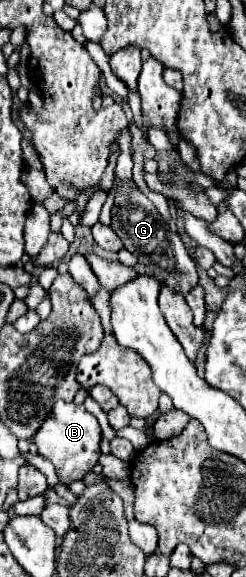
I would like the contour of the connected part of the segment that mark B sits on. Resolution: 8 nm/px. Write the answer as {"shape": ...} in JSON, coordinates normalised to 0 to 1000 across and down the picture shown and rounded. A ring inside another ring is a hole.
{"shape":[[[232,695],[215,702],[215,712],[199,712],[199,723],[150,744],[150,754],[134,754],[126,764],[150,771],[150,785],[224,806],[232,827],[264,841],[280,841],[313,830],[337,830],[346,820],[362,820],[386,809],[394,795],[411,792],[402,733],[370,716],[346,712],[337,702],[305,702],[305,698]]]}

